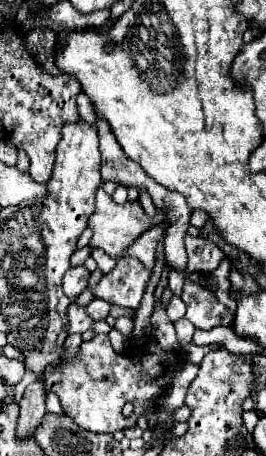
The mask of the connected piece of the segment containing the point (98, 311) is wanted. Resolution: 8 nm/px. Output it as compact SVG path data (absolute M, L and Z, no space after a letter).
M94 299L90 305L88 305L88 311L90 311L90 317L92 319L106 319L108 313L110 313L110 303L102 301L102 299Z

